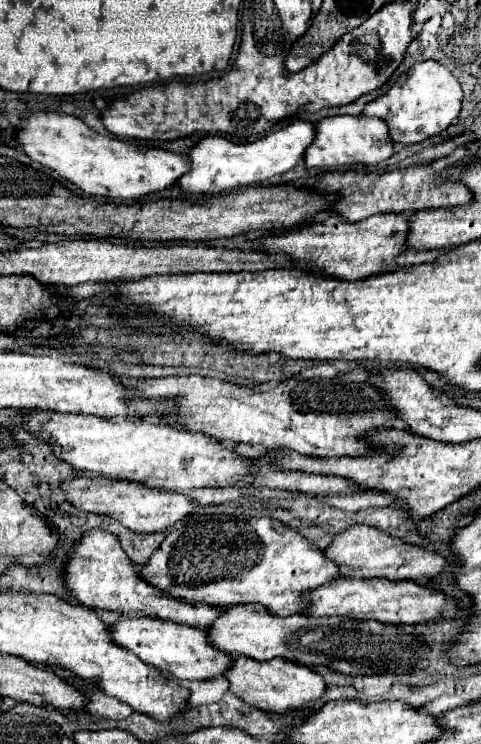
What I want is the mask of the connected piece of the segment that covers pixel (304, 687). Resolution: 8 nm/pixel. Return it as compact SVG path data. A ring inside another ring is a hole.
M234 655L234 663L230 665L230 671L226 671L224 677L230 681L230 691L236 697L272 713L284 713L288 707L298 709L302 705L318 701L326 691L326 685L318 673L310 671L306 665L290 663L278 657L270 661L256 661L246 659L242 655Z

